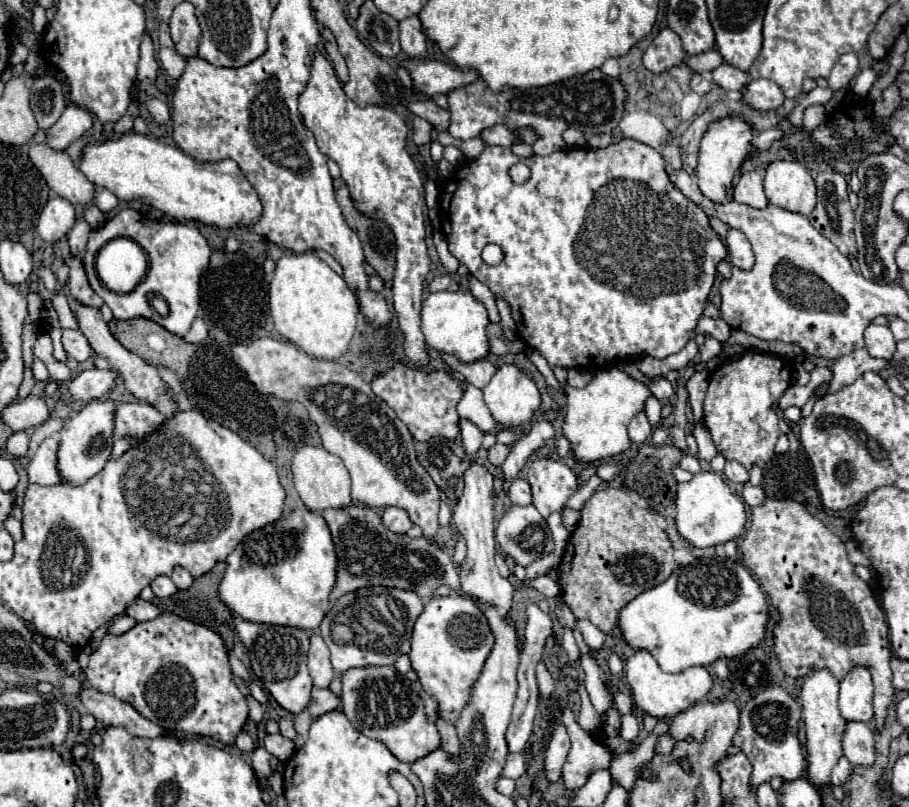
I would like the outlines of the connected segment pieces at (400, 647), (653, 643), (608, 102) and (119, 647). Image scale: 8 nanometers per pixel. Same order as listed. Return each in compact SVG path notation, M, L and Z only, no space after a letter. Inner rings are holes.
M365 587L343 595L321 621L321 637L331 651L337 673L367 665L393 665L399 655L409 653L415 619L421 615L423 599L415 591Z
M713 557L713 559L697 559L687 567L677 567L665 583L629 601L629 605L625 605L619 611L619 629L629 647L653 653L661 669L665 669L667 673L679 673L695 665L701 667L711 665L719 657L733 659L745 655L751 647L757 647L765 639L767 619L769 619L767 599L759 583L751 577L751 573L743 567L743 563Z
M593 69L585 75L577 75L573 79L537 87L537 89L511 89L505 87L501 93L493 93L487 89L483 79L477 79L465 87L457 87L447 93L449 113L453 111L453 121L449 123L449 133L455 139L467 141L481 133L481 129L493 127L497 123L505 123L511 129L533 127L539 133L539 139L533 145L535 155L551 155L553 151L566 148L561 133L567 127L579 127L585 135L595 133L611 133L623 117L623 101L625 89L621 81L603 75L599 69Z
M161 613L153 621L137 623L123 635L105 635L97 651L91 653L89 667L83 673L93 689L131 703L133 709L149 721L171 731L205 735L223 745L235 745L235 737L249 717L247 699L233 681L229 651L221 635L205 625L181 619L173 613Z

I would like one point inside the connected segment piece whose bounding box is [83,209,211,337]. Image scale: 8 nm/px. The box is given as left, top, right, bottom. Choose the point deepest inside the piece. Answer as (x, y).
(169, 295)

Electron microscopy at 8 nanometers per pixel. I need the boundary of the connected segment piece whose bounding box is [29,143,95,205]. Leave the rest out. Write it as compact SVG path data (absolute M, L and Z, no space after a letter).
M33 143L29 157L45 177L47 185L57 195L61 195L71 203L83 203L83 205L93 203L95 199L93 183L75 167L75 163L63 151L53 151L45 143L41 145Z

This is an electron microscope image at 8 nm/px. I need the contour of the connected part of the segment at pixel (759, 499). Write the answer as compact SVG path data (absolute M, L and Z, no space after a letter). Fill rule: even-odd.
M749 483L743 485L741 497L743 497L743 501L745 501L749 507L761 505L761 503L765 501L765 493L763 493L763 489L761 489L761 487L755 487L755 485L749 485Z

